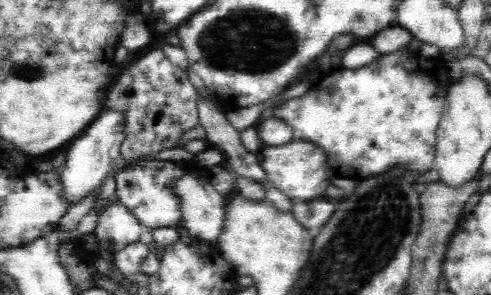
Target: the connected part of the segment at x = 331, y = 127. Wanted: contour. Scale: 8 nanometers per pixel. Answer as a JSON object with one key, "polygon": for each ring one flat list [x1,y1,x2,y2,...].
{"polygon":[[406,44,402,49,396,50,396,52,392,54,381,55,380,58,376,58,374,62,370,62,370,64,358,68,358,70,338,70,338,72,332,72,332,70,330,70,330,74,321,76,320,82,314,84,314,88,308,90,304,96,292,98,292,100,288,100,288,102,284,102,280,105,280,108,275,108,273,117,291,126,293,130,293,140,312,142,314,145,319,146,319,148,326,153,329,168,334,170,334,176,338,176,338,178,352,178,352,180,358,180,358,176,360,176,360,178,366,178,366,176,374,176,374,174,384,174,384,172,394,170,394,168,398,168,398,166,399,168,405,168,410,175,421,174,430,170,435,164,436,129,441,118,447,91,451,88,450,86,452,84,453,80,449,77,448,69,441,57,426,57,420,53,419,49,411,49,409,45]]}

